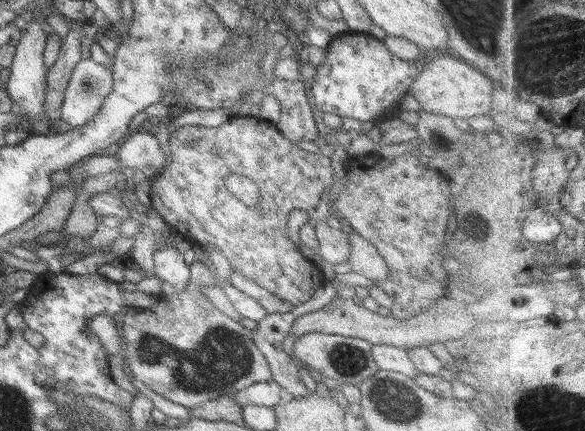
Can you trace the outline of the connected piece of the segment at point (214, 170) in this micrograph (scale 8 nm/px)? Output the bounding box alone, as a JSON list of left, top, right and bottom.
[149,116,333,306]

